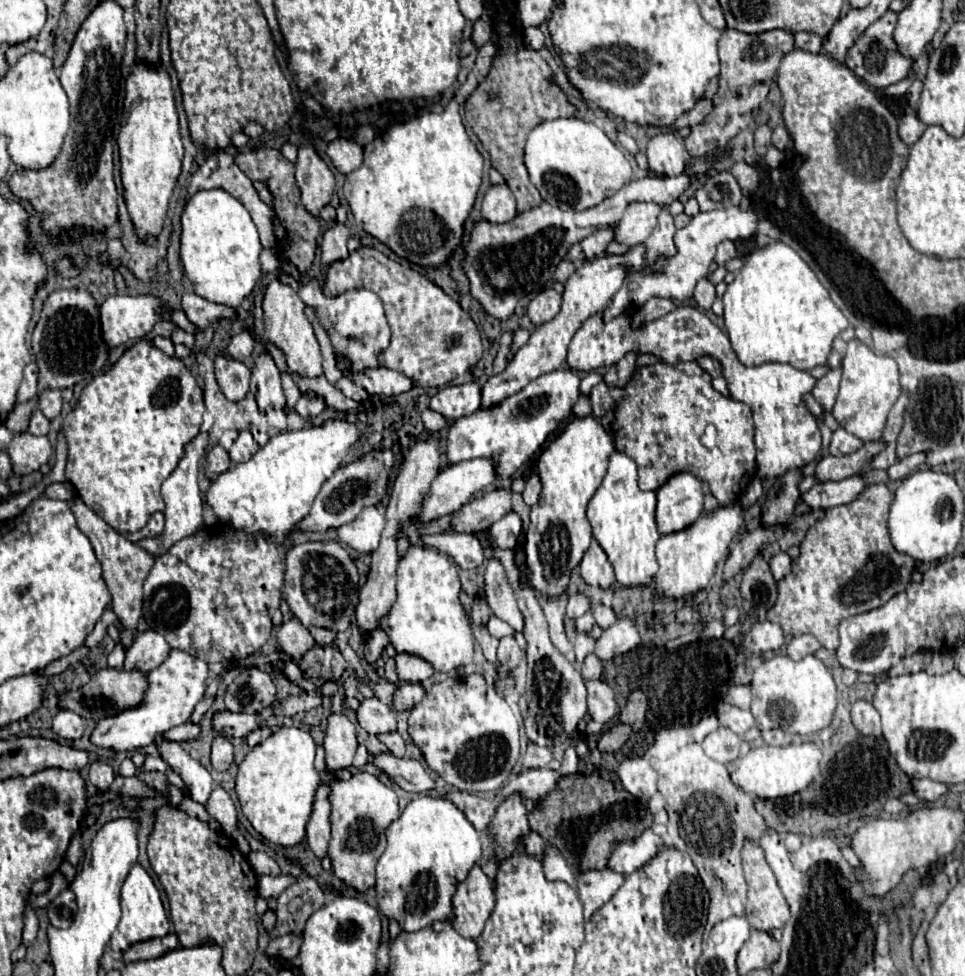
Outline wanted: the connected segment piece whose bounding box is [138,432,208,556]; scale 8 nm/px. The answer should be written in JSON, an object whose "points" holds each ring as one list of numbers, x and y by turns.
{"points":[[200,432,196,438,192,438,184,446,184,456,180,458,180,464,176,466,172,476,168,476,168,480,164,480,164,484,162,484,162,498,164,498,164,504,166,504,166,510,164,510,166,528,160,536,146,538,146,540,138,542,138,546,142,546,144,550,148,550,154,556,162,556,178,540,196,534,204,526,204,522,202,522,202,496,200,496,200,488,198,488,198,470,200,470,198,462,202,460,202,456,206,452,206,444,208,444,208,434,206,432]]}

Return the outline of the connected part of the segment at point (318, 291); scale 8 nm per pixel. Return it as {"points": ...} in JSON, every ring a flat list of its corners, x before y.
{"points":[[310,280,308,284,300,284,298,296,304,300,304,304,316,308,320,324,326,328,330,342,336,348,336,354,350,358,354,370,380,366,378,354,390,344,390,326,384,316,382,300,374,292,358,288,344,292,338,298,326,298,320,284,316,280]]}

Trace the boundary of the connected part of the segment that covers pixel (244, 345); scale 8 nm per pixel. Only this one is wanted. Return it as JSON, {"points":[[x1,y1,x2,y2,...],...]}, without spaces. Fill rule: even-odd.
{"points":[[248,330,232,336,232,340,228,344,228,354,240,362,244,362,252,354,252,350,254,350,254,338,250,336]]}

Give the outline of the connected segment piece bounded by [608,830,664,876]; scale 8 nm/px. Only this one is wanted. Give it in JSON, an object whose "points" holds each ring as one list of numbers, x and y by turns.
{"points":[[646,830,646,832,642,832,642,836,634,838,630,842,618,844,608,860,608,868,618,874,628,876,628,874,636,872,640,866,644,866,650,858,654,858,662,844,664,842,658,834,654,834,652,830]]}

